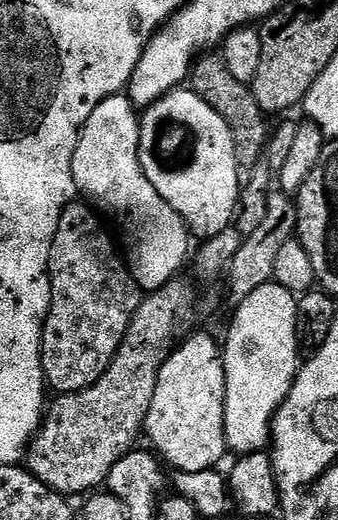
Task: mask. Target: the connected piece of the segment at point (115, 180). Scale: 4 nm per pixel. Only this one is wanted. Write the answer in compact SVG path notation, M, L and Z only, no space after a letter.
M116 95L101 102L97 111L89 115L79 136L77 151L73 151L73 179L80 194L88 193L83 195L90 198L108 218L111 216L115 220L120 233L118 236L125 250L125 260L133 279L144 294L148 294L156 293L170 281L176 280L178 273L175 272L186 261L188 264L189 230L177 215L177 211L173 211L173 207L169 207L169 203L165 203L165 199L157 195L157 187L149 183L141 167L140 120L137 106L131 101L130 96Z

